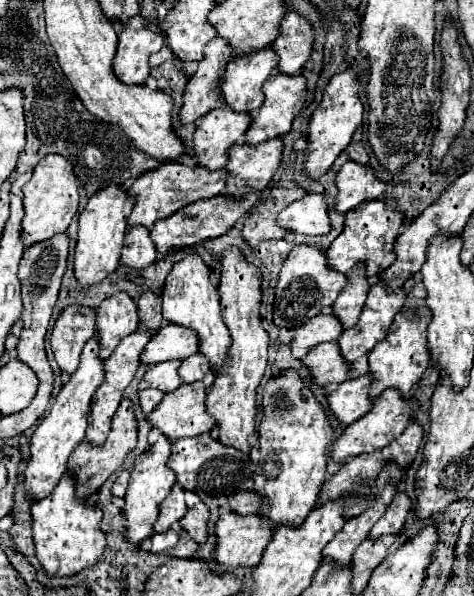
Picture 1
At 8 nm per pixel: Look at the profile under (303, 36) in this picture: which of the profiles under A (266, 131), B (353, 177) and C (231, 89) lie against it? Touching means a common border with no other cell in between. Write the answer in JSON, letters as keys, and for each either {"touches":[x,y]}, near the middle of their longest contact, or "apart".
{"A":{"touches":[287,74]},"B":"apart","C":{"touches":[276,56]}}

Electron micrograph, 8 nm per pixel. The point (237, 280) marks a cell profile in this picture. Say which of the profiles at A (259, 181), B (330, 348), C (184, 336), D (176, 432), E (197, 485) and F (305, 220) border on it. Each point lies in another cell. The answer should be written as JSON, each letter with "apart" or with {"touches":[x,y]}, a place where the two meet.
{"A":"apart","B":"apart","C":"apart","D":{"touches":[206,409]},"E":{"touches":[233,447]},"F":"apart"}

